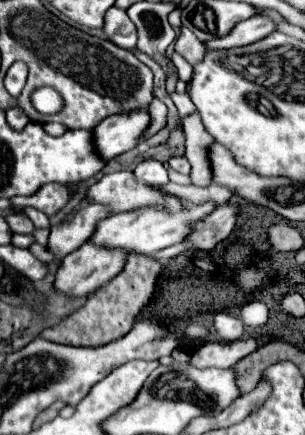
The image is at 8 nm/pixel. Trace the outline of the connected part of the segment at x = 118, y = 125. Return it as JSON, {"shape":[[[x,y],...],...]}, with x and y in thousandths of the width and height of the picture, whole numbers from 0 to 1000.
{"shape":[[[485,253],[439,257],[420,267],[354,267],[321,285],[302,303],[302,331],[328,368],[367,368],[420,345],[433,345],[452,322],[459,303],[485,290]]]}

